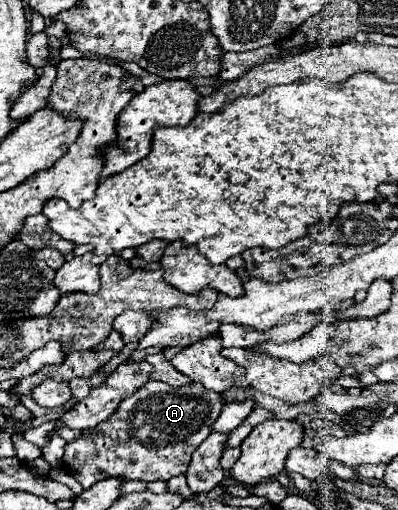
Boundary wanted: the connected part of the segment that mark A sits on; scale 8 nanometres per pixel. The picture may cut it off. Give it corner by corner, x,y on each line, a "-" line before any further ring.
148,381
144,387
140,387
132,397
124,399
118,407
118,411
100,423
98,427
82,431
82,435
76,441
66,443
66,451
62,457
62,467
66,473
70,473
78,483
88,489
90,485
116,477
122,481
128,479
140,479
140,481
168,481
174,475
186,473
192,453
198,449
198,445
210,435
214,421
218,419
220,411
224,407
222,393
214,393
200,383
188,383
186,387
170,387
162,381

